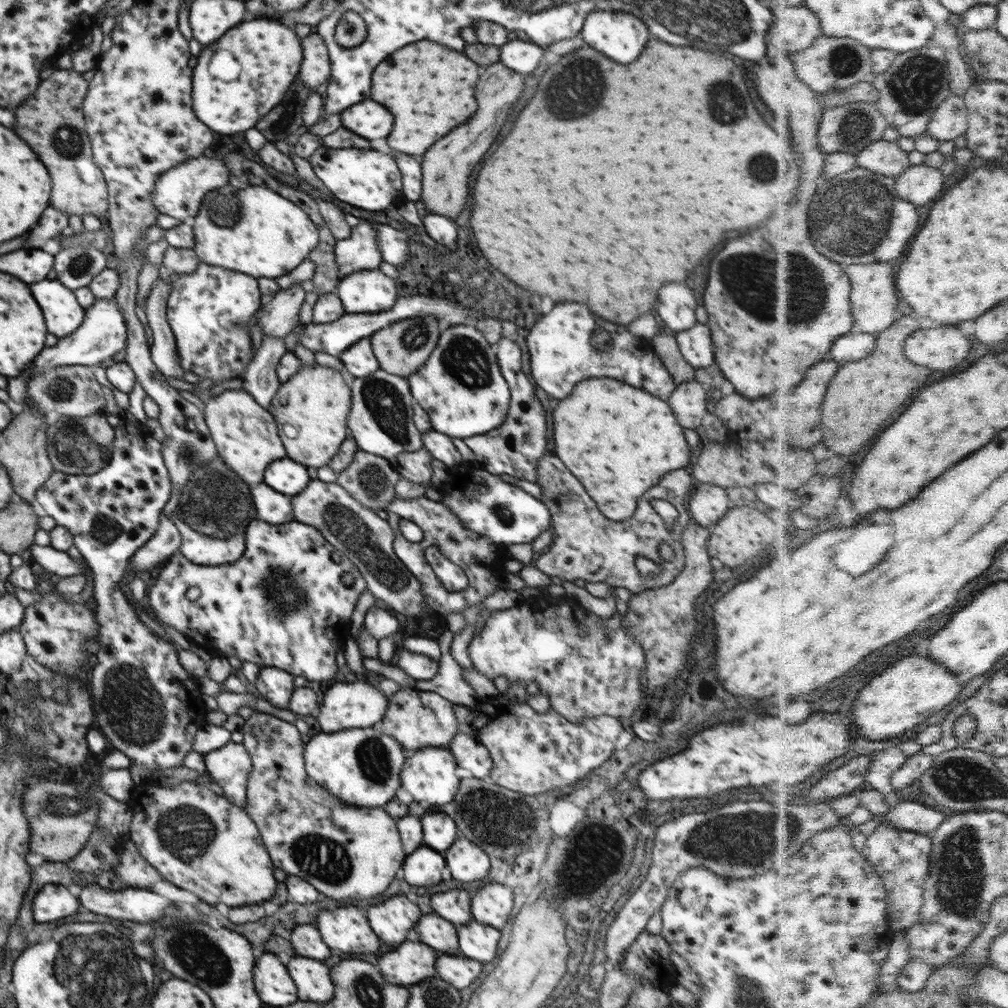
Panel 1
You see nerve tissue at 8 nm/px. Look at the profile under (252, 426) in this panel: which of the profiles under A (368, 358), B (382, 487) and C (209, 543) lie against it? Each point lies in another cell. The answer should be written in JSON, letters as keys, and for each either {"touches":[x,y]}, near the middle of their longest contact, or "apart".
{"A":"apart","B":"apart","C":{"touches":[234,471]}}

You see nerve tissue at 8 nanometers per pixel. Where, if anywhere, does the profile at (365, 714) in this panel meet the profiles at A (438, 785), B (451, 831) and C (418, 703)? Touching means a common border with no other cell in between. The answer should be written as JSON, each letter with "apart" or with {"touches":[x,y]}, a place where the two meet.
{"A":"apart","B":"apart","C":{"touches":[384,711]}}

